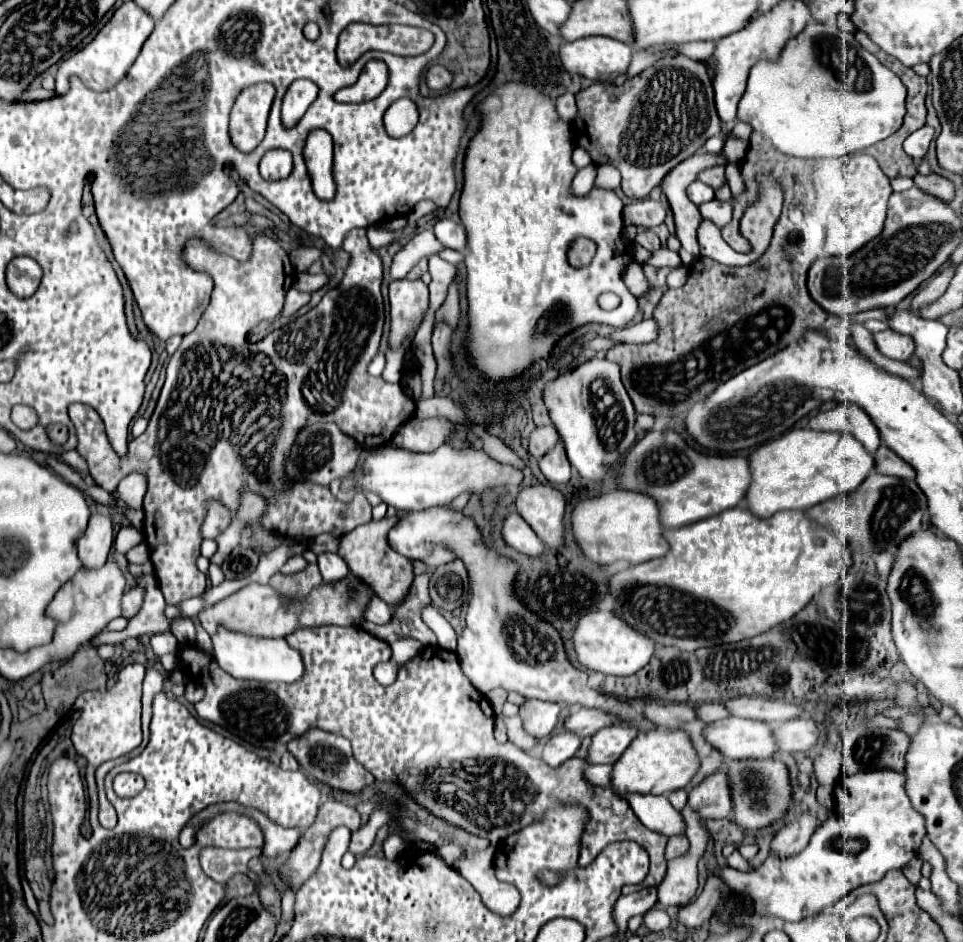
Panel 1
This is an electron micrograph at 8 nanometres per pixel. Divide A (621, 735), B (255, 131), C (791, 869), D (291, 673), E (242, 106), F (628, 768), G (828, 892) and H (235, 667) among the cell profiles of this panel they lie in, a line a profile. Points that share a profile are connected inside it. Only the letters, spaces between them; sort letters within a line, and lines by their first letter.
A
B E
C G
D H
F

